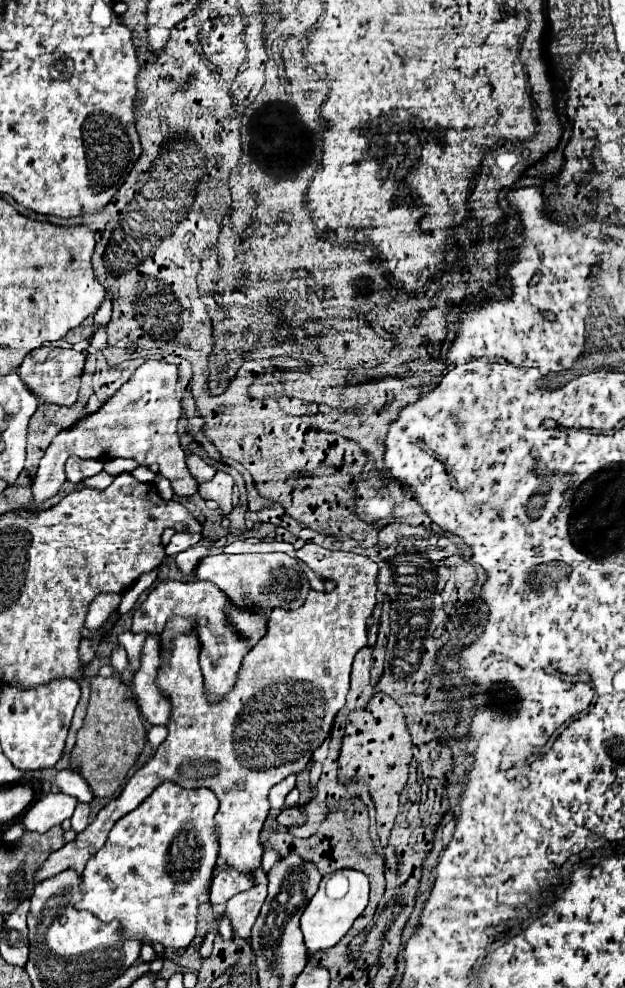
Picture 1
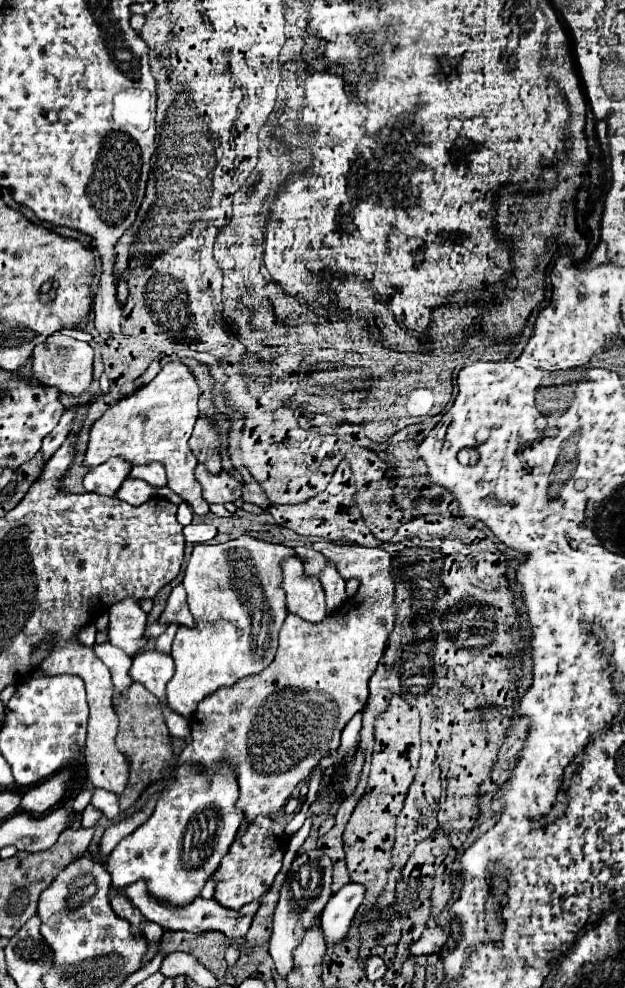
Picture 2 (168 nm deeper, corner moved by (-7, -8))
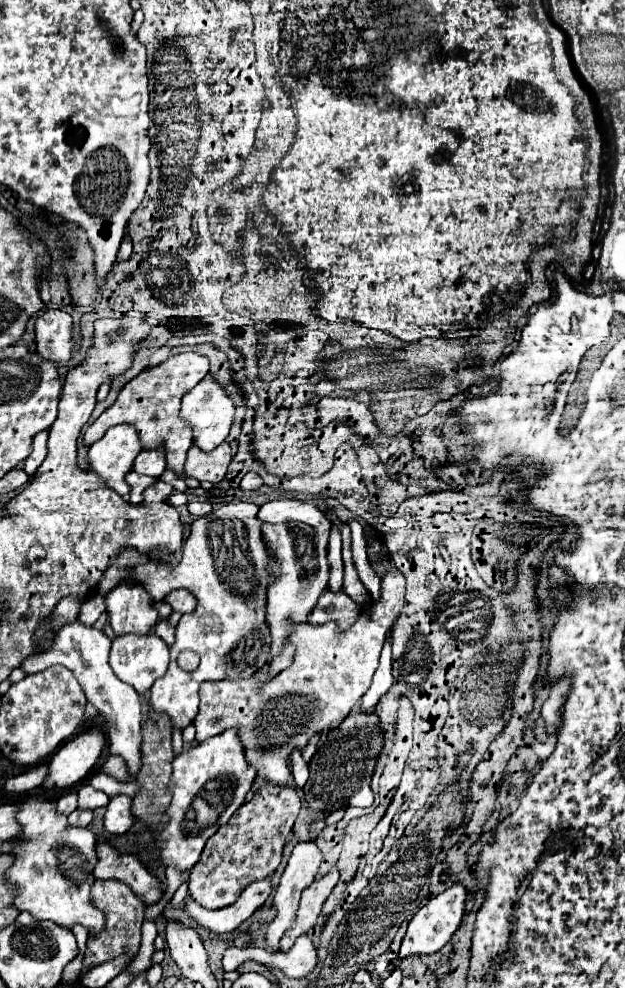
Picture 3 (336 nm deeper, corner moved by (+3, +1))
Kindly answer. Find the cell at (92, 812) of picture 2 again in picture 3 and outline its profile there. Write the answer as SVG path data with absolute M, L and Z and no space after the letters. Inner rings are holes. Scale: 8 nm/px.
M81 785L77 795L79 795L79 809L97 809L109 803L109 797L103 791L93 789L91 785Z

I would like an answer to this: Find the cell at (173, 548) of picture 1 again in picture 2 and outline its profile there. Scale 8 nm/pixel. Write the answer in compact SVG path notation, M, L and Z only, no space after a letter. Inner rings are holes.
M189 524L185 526L183 532L189 544L201 544L201 542L209 542L211 538L215 538L217 528L213 524Z

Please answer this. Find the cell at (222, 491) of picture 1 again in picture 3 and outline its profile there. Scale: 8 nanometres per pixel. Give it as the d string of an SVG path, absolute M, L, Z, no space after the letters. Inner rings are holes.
M221 443L211 453L201 453L199 447L191 447L185 461L185 473L193 475L197 481L221 483L229 471L229 463L231 463L229 443Z

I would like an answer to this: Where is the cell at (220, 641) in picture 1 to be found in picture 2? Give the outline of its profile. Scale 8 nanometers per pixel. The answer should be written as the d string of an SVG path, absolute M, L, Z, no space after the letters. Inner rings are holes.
M183 586L173 588L173 592L167 600L165 612L159 618L159 622L177 622L181 626L193 626L195 624L191 612L189 612L189 606L187 606L187 594L185 594Z

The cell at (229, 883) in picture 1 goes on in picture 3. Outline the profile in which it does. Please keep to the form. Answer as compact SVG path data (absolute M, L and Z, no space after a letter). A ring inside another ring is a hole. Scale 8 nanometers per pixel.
M263 785L257 789L253 797L233 813L229 823L207 841L201 859L189 871L191 897L207 909L227 907L237 901L247 885L273 875L299 809L301 799L291 785Z

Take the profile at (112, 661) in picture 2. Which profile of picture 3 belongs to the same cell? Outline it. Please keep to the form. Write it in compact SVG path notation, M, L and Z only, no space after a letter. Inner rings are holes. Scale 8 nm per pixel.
M73 621L57 631L57 635L47 651L25 657L21 663L21 669L25 673L39 673L53 665L63 665L63 667L71 669L75 673L79 685L85 691L87 701L93 703L95 707L99 707L99 711L101 711L107 739L109 739L109 751L113 751L125 759L131 779L133 779L133 775L137 773L137 767L141 767L141 757L139 757L141 703L139 703L139 693L133 687L129 687L127 683L123 683L109 667L109 653L111 653L111 639L103 631L99 631L95 627L85 627L77 621Z

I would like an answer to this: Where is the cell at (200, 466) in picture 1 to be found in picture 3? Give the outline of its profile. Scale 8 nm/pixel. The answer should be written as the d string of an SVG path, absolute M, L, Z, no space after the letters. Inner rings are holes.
M207 375L203 381L199 381L181 401L181 419L187 421L193 429L193 445L201 447L201 451L209 453L213 451L219 443L223 443L229 435L231 423L235 419L235 405L231 397L221 389L221 385Z

